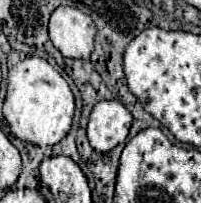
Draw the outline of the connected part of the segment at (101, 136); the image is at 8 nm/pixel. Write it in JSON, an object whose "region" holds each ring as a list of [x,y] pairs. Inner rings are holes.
{"region":[[[109,99],[109,101],[99,101],[89,117],[87,125],[87,137],[89,143],[95,151],[107,153],[119,143],[123,143],[129,135],[133,117],[131,113],[123,107],[121,101]]]}

